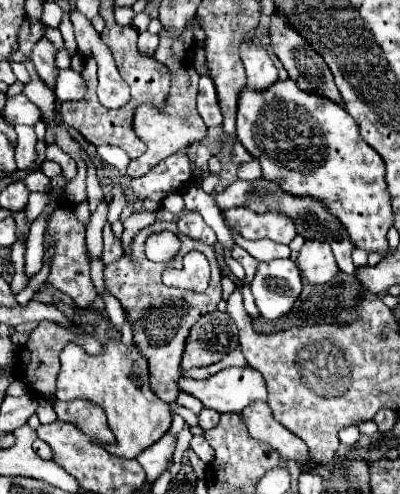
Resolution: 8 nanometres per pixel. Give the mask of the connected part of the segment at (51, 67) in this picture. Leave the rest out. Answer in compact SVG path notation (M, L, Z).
M45 37L39 39L31 51L31 61L39 73L39 77L49 85L49 87L55 87L55 79L57 79L57 73L59 69L55 67L55 55L57 55L57 49L53 47L51 41L47 41Z

